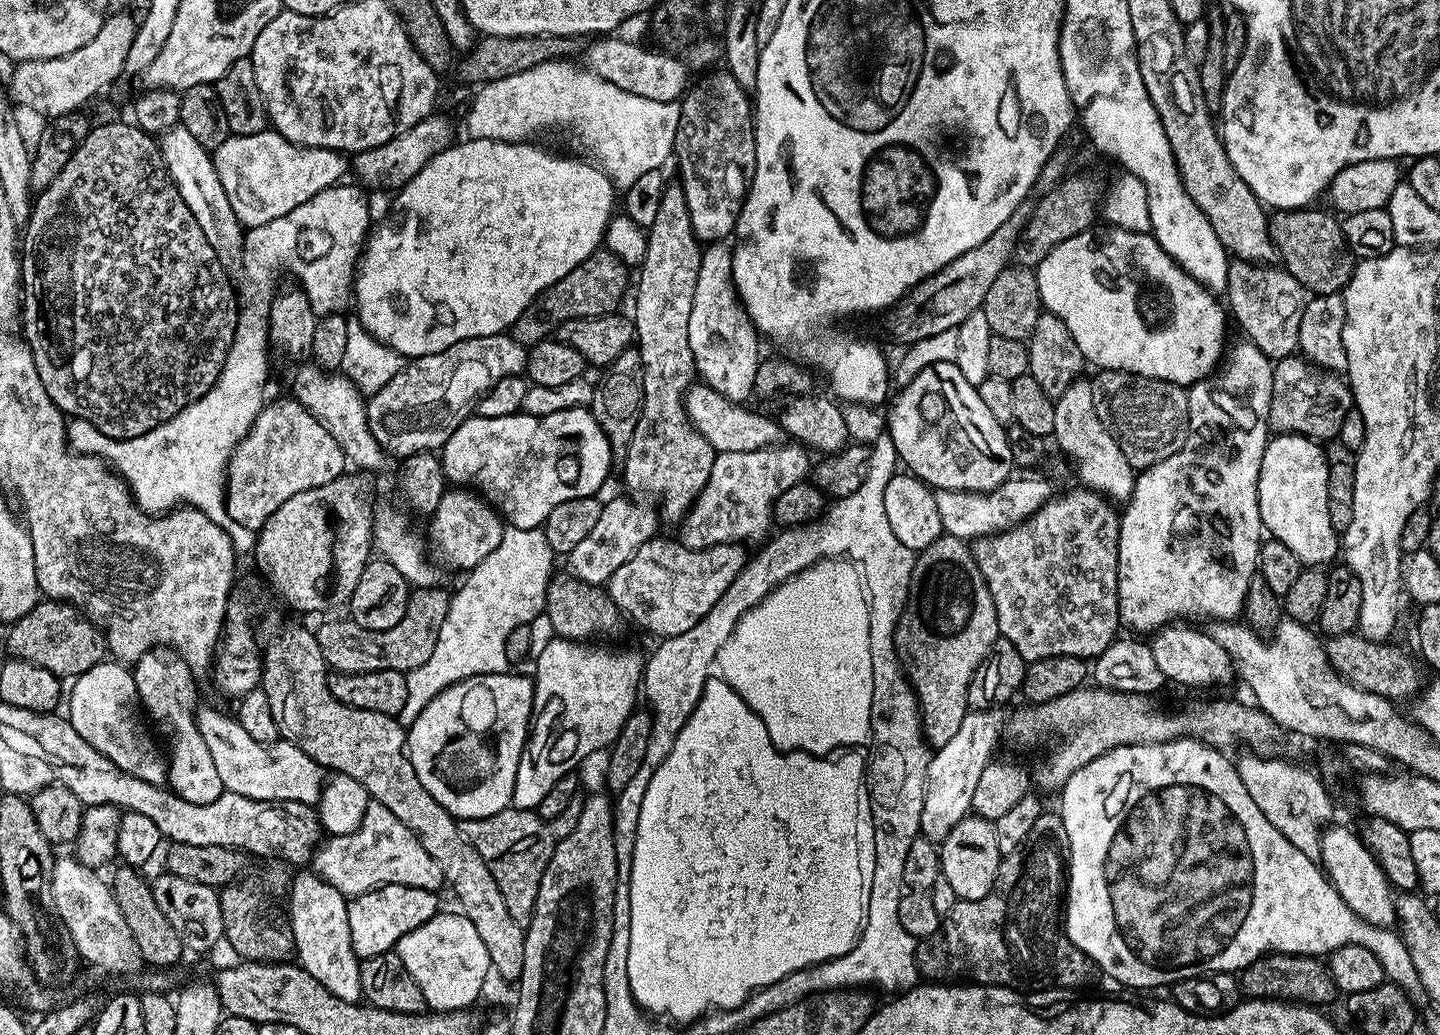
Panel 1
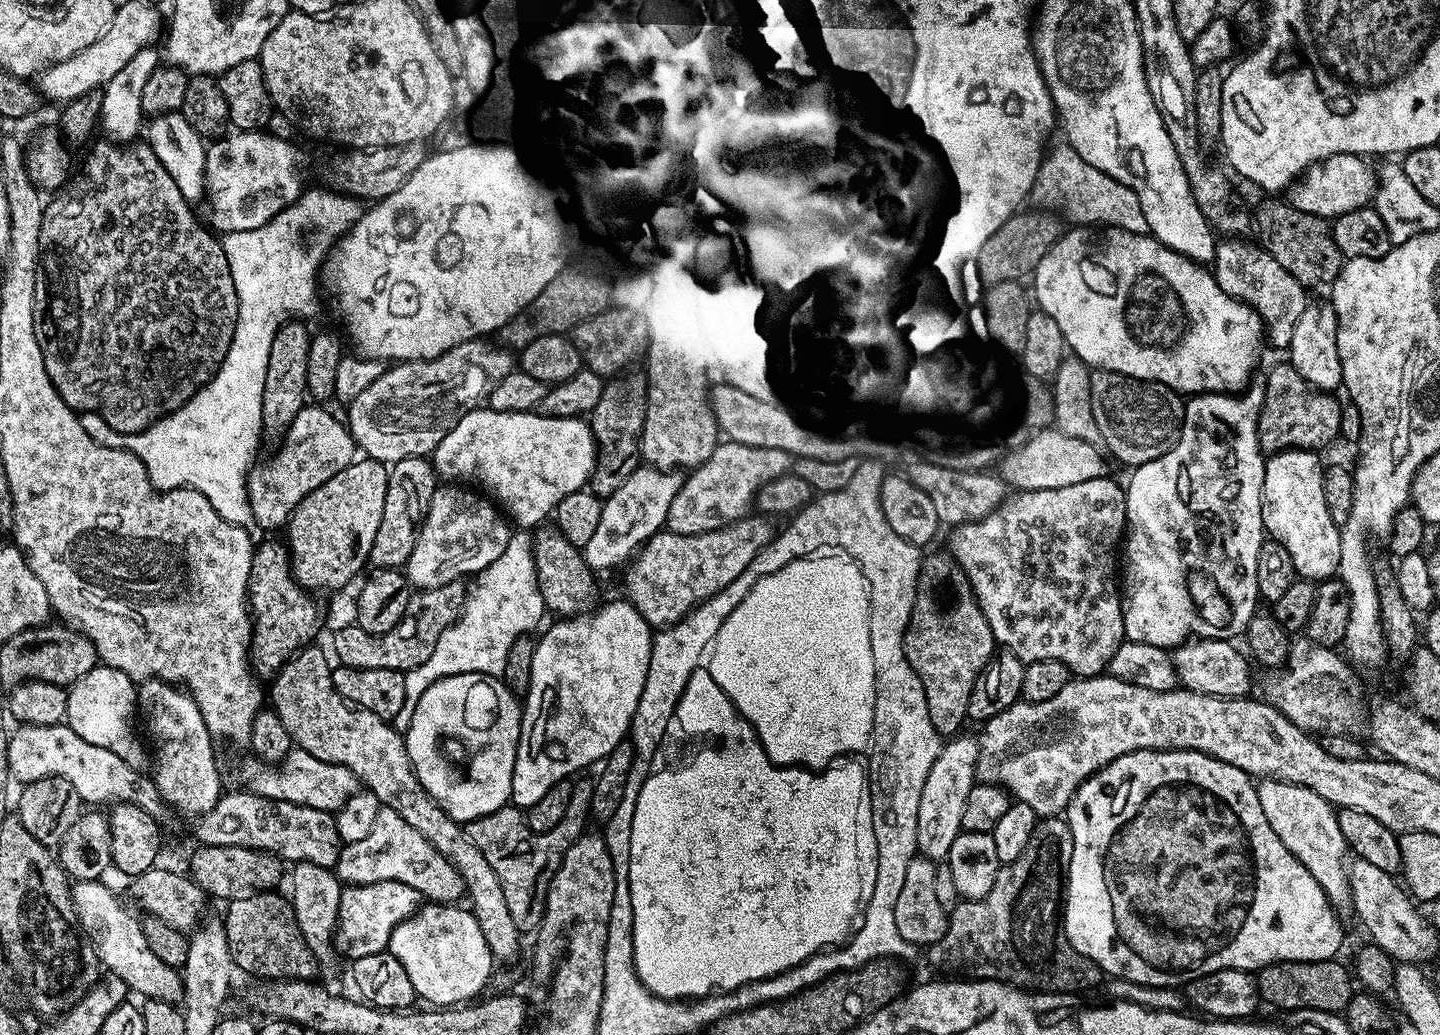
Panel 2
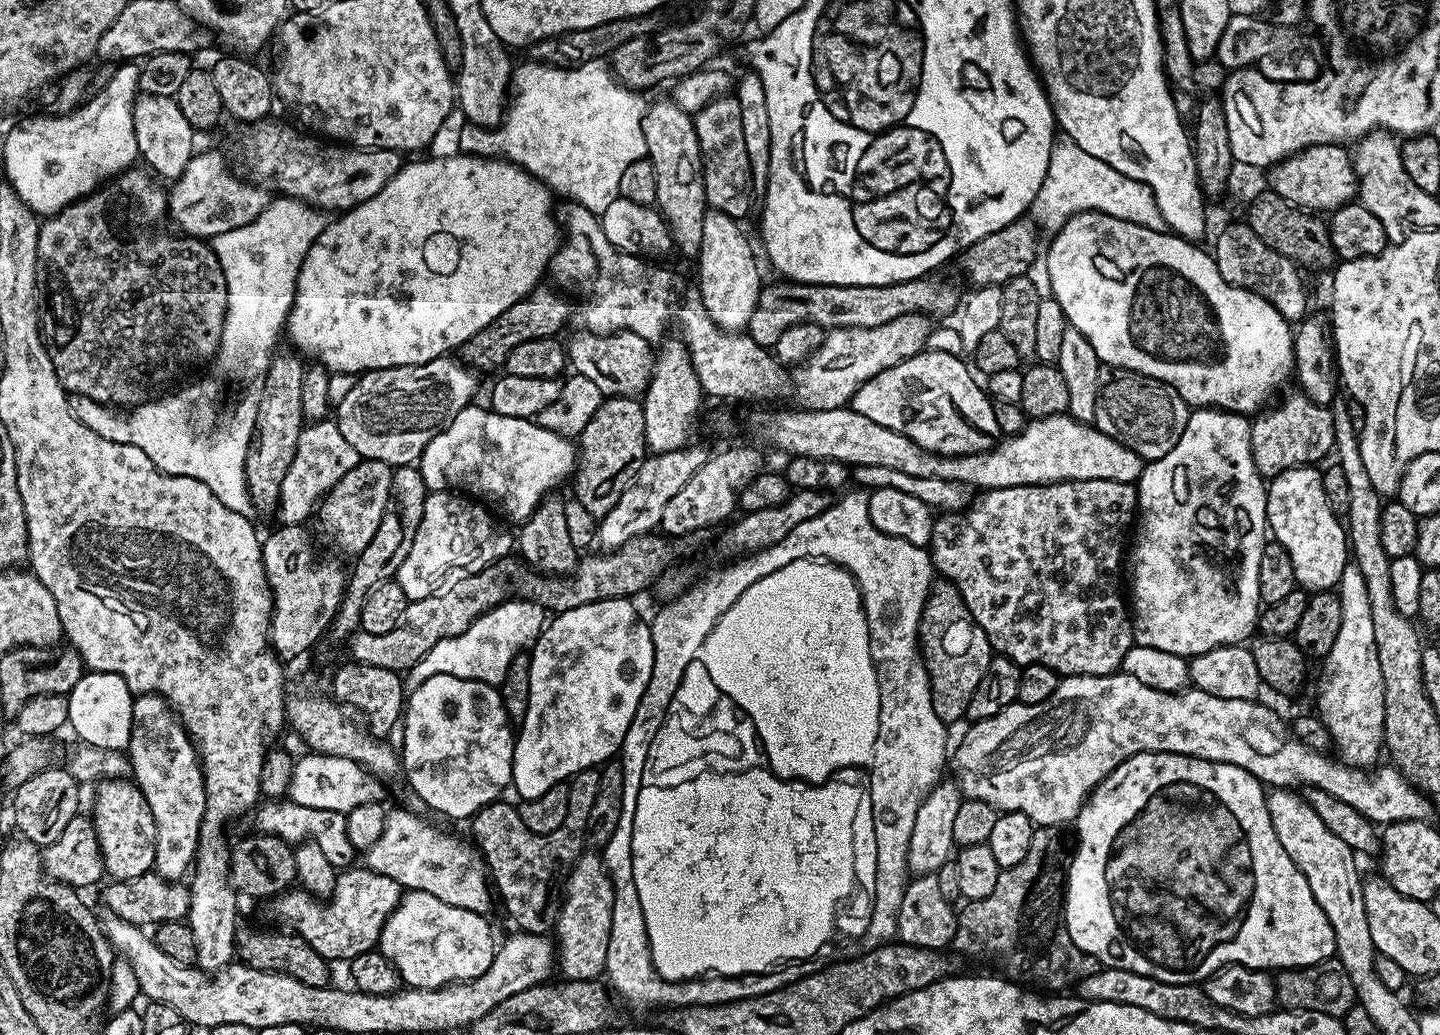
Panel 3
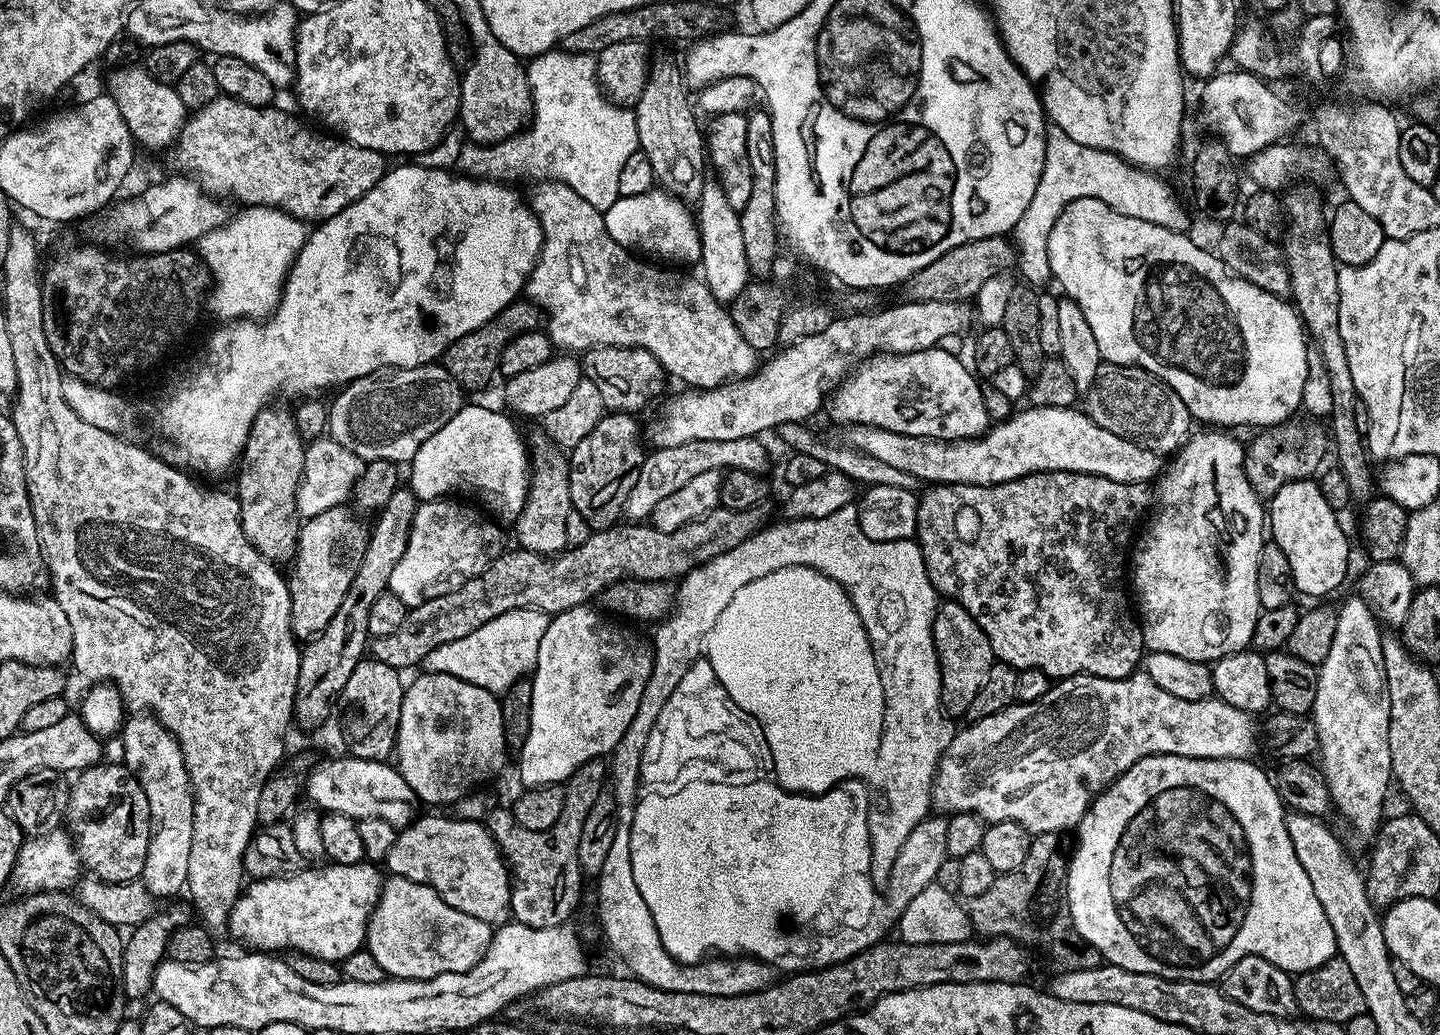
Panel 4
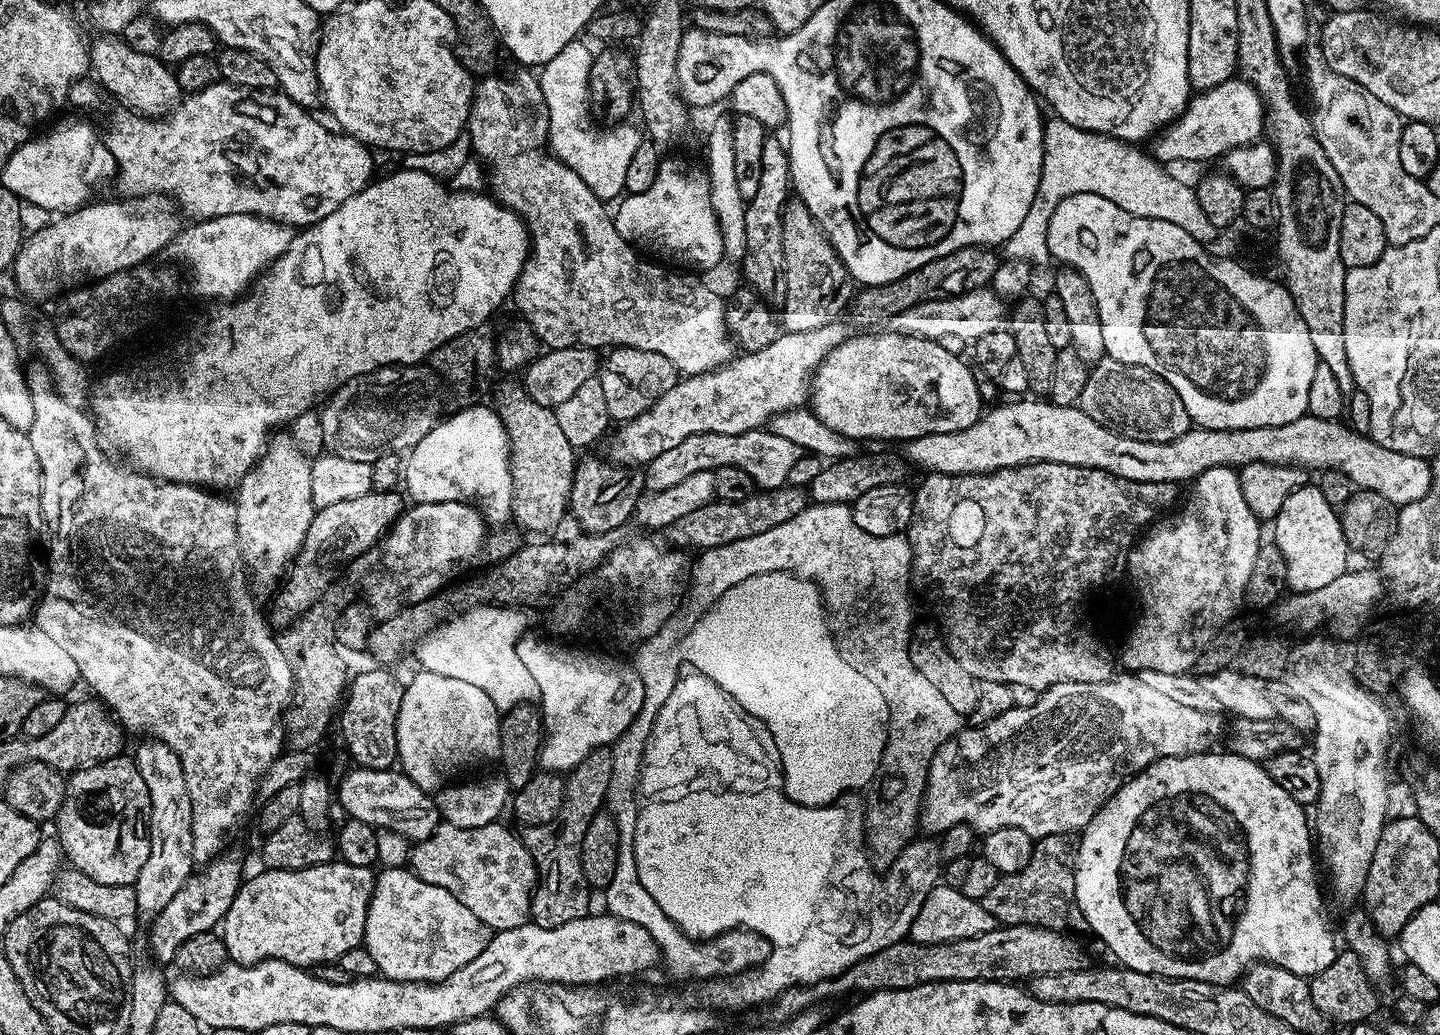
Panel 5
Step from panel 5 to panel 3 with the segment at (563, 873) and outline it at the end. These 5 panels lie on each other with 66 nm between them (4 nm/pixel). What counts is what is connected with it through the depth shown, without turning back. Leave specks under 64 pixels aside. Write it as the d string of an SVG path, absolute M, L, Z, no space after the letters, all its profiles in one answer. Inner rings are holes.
M587 768L572 777L568 784L570 810L566 810L566 822L545 836L526 830L519 811L505 802L487 804L471 817L471 839L481 857L486 858L486 868L494 881L495 891L504 895L504 904L516 919L515 927L519 931L537 934L549 931L554 904L548 901L548 887L559 868L571 869L585 851L590 806L594 806L594 798L598 795L599 781L600 774L596 768Z

